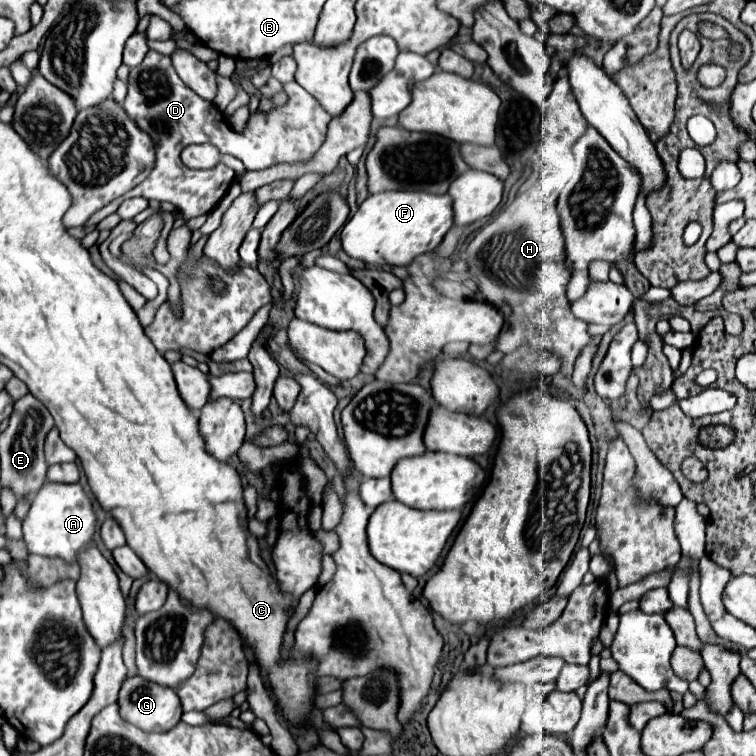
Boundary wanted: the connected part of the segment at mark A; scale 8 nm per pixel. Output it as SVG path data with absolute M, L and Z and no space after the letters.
M48 482L32 498L30 512L24 526L24 542L30 554L44 558L60 558L66 564L76 564L78 554L94 546L94 536L98 532L98 518L92 508L90 498L84 494L80 484L56 484Z

